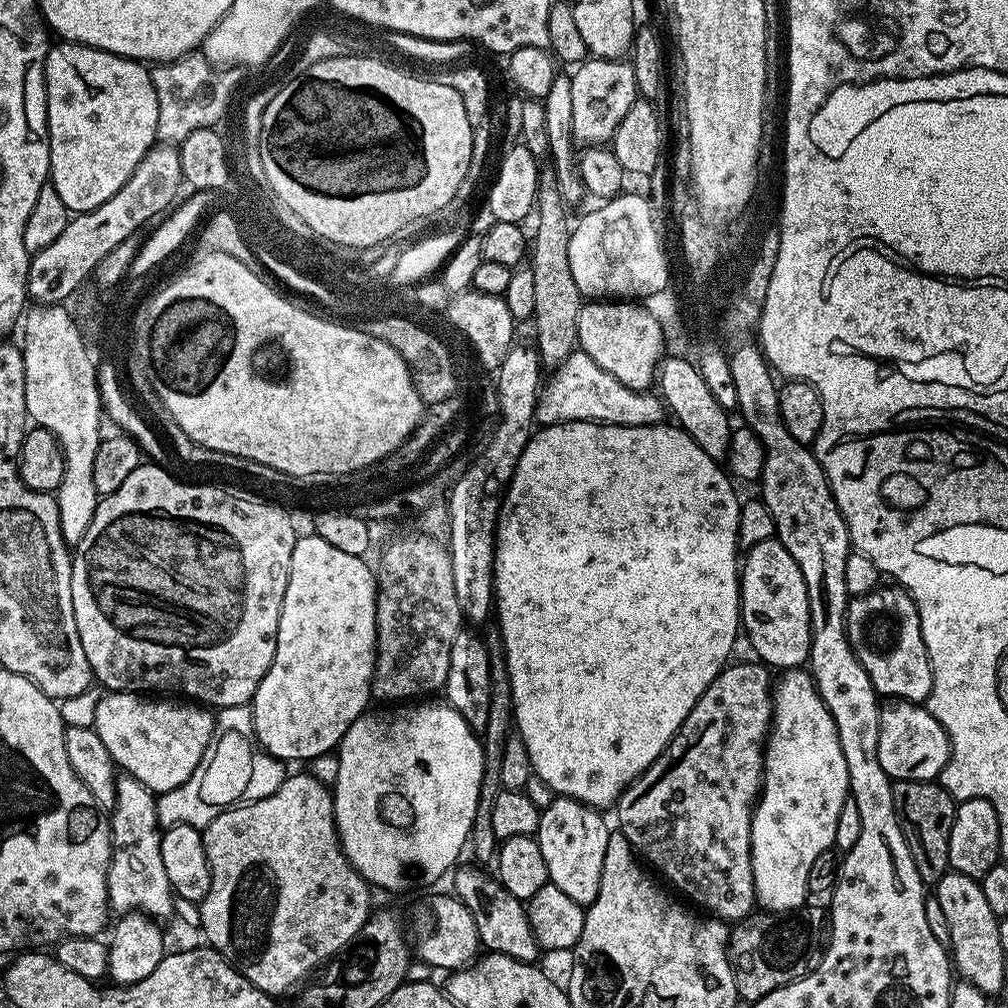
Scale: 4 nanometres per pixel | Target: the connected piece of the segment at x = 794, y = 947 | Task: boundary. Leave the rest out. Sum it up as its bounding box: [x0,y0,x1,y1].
[728,910,809,1002]

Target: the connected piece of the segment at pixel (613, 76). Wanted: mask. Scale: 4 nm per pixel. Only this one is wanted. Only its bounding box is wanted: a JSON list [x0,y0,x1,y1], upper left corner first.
[570,58,638,146]

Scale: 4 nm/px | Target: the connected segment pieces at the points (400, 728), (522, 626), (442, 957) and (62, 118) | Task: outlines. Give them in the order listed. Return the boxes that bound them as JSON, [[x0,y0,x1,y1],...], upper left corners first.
[[332,702,484,892],[494,420,742,810],[410,895,482,968],[44,42,158,213]]

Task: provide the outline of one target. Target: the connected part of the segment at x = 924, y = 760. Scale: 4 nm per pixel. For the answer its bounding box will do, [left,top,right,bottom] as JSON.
[878,699,950,781]

